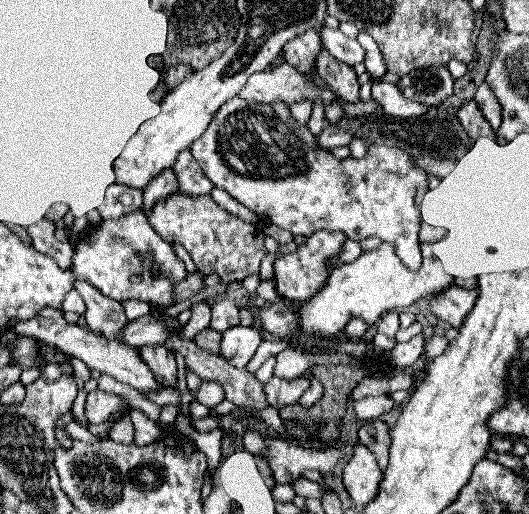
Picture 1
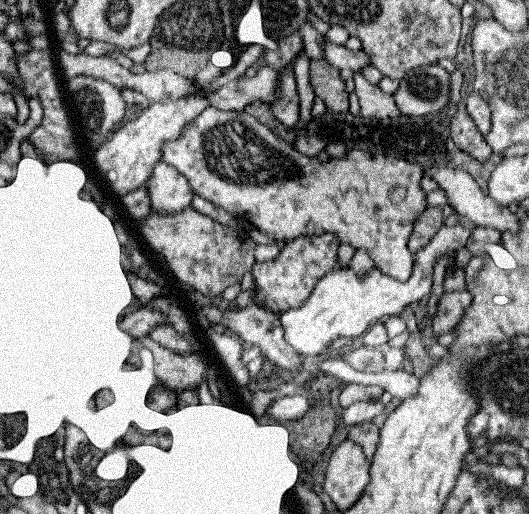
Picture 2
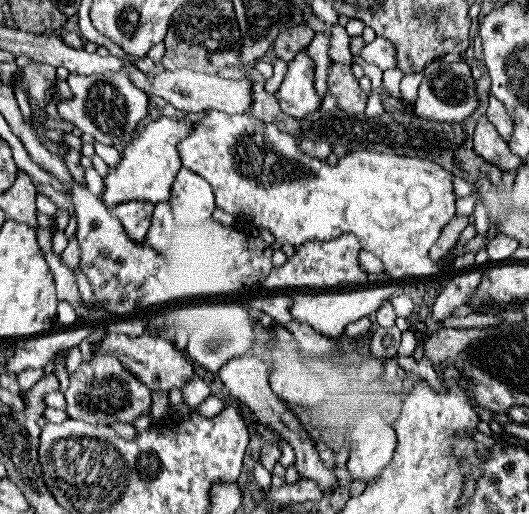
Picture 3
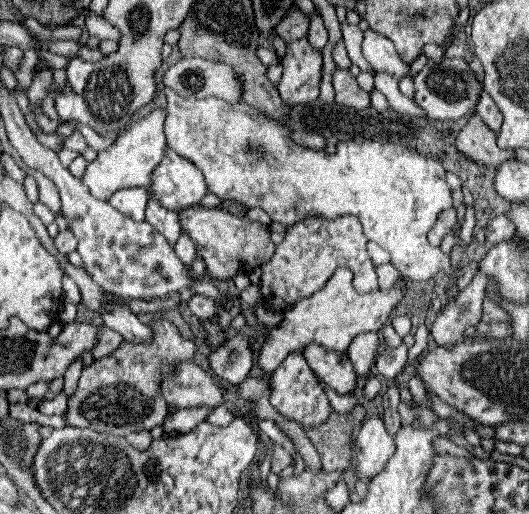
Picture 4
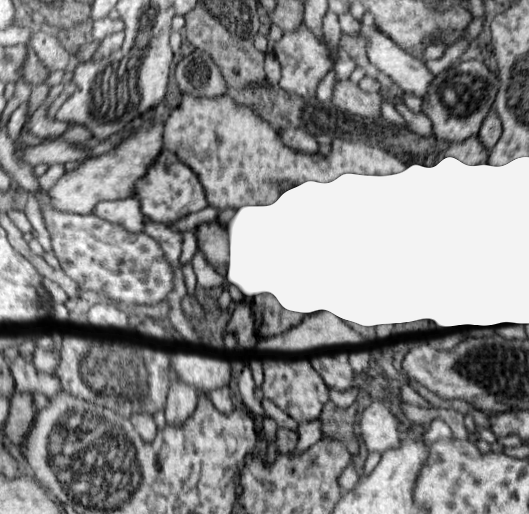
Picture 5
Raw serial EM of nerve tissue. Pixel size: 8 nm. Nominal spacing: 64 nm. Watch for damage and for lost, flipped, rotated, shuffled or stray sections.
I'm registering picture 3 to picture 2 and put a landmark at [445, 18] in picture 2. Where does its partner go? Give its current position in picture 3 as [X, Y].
[458, 15]

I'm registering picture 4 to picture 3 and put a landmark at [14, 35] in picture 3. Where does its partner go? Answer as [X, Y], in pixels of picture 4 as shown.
[17, 28]

